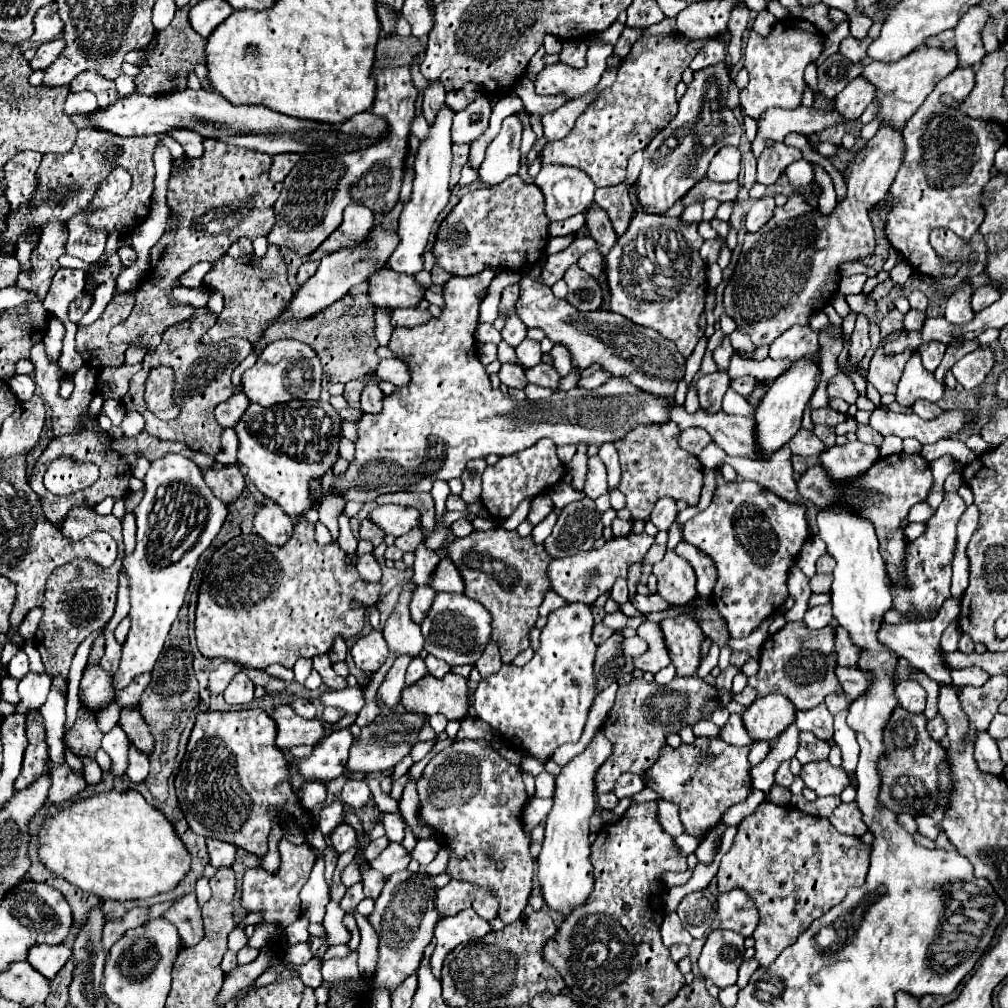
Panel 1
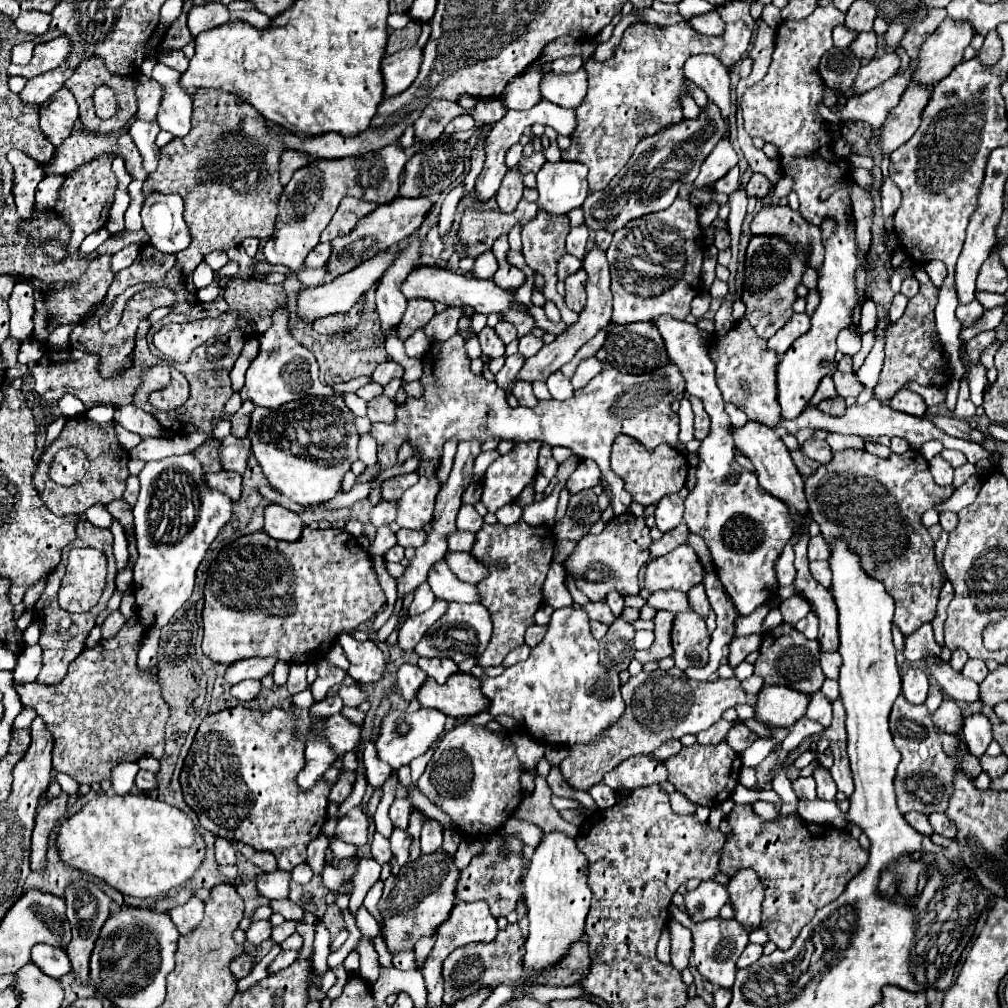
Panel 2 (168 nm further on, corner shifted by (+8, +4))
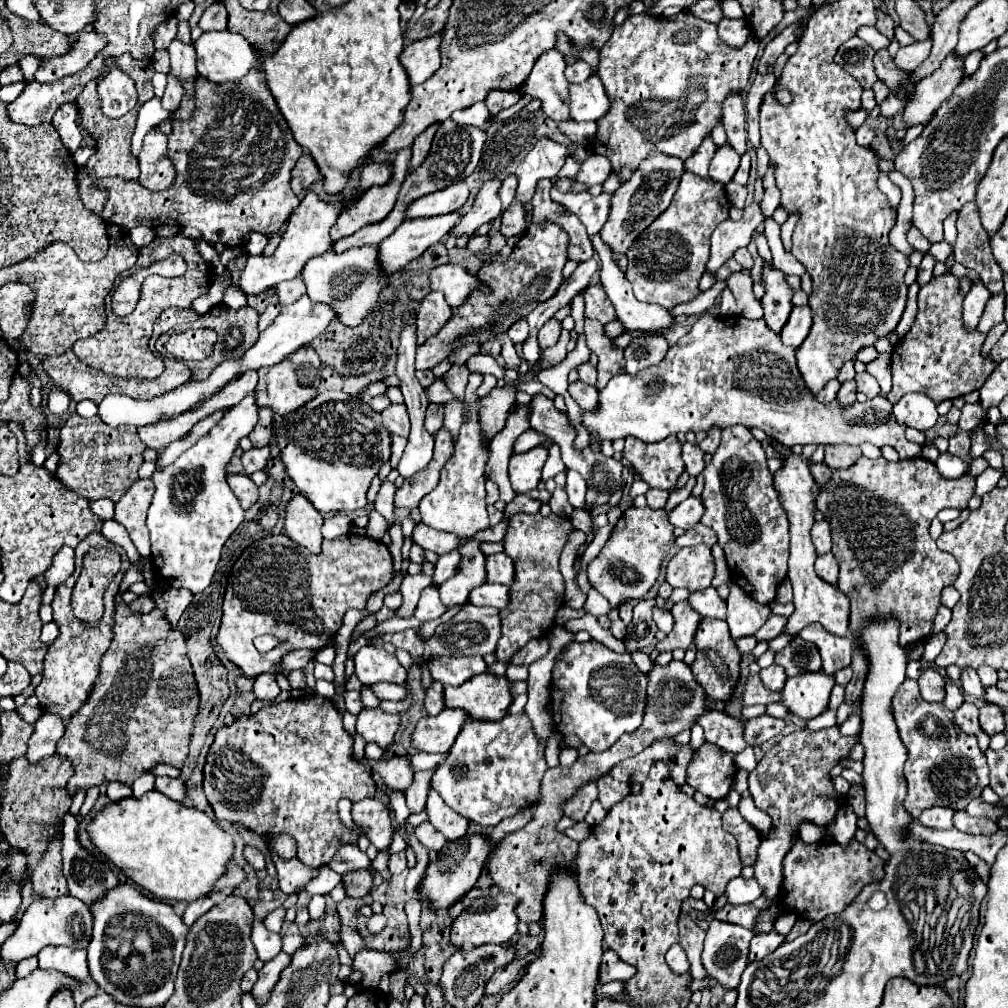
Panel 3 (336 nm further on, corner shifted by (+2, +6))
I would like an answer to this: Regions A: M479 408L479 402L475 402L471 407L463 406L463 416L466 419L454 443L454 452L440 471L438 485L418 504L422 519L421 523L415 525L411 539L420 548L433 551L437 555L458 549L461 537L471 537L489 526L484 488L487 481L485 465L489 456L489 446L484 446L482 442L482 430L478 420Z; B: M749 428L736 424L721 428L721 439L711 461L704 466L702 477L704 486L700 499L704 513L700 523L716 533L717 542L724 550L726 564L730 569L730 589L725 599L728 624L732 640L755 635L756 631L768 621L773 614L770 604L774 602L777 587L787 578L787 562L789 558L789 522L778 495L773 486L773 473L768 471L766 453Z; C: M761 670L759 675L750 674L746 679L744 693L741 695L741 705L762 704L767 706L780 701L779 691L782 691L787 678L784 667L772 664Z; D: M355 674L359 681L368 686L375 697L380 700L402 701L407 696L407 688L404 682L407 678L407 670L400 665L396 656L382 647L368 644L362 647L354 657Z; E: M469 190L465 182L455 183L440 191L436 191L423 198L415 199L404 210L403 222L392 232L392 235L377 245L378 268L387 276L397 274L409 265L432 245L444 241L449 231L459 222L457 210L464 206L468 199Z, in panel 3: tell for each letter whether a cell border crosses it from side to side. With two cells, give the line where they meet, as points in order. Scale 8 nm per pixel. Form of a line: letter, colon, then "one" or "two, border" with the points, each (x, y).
A: two, border (421, 523), (423, 522), (431, 528), (451, 532), (459, 538)
B: two, border (732, 582), (758, 602), (769, 604)
C: two, border (759, 675), (761, 682), (767, 688), (778, 692)
D: two, border (403, 684), (381, 681), (368, 686)
E: two, border (456, 212), (452, 211), (435, 216), (403, 220)

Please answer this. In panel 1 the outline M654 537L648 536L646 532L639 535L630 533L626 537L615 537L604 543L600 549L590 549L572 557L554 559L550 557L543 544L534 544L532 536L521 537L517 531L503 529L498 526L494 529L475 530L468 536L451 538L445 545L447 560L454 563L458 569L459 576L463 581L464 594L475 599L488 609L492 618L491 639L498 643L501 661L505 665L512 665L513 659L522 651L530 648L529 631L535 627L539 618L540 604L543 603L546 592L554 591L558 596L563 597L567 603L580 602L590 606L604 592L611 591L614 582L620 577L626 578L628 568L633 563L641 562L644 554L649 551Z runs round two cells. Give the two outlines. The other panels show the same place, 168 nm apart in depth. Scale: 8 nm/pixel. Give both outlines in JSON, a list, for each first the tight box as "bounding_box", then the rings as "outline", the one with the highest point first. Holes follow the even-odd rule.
[{"bounding_box":[444,526,552,665],"outline":[[[501,526],[488,531],[475,530],[461,538],[451,538],[444,549],[447,560],[454,563],[462,578],[463,593],[482,603],[490,612],[491,639],[498,643],[502,663],[512,665],[518,654],[530,648],[529,631],[535,627],[539,618],[540,604],[543,603],[546,592],[551,590],[550,581],[547,580],[547,566],[552,557],[543,549],[543,544],[534,544],[532,536],[521,537],[517,531],[506,531]]]},{"bounding_box":[547,532,654,606],"outline":[[[646,532],[639,535],[630,533],[626,537],[615,537],[604,543],[600,549],[590,549],[572,557],[551,560],[547,566],[547,580],[551,591],[563,597],[567,603],[580,602],[590,606],[604,592],[611,591],[614,582],[620,577],[626,578],[628,568],[633,563],[641,562],[649,551],[654,537]]]}]

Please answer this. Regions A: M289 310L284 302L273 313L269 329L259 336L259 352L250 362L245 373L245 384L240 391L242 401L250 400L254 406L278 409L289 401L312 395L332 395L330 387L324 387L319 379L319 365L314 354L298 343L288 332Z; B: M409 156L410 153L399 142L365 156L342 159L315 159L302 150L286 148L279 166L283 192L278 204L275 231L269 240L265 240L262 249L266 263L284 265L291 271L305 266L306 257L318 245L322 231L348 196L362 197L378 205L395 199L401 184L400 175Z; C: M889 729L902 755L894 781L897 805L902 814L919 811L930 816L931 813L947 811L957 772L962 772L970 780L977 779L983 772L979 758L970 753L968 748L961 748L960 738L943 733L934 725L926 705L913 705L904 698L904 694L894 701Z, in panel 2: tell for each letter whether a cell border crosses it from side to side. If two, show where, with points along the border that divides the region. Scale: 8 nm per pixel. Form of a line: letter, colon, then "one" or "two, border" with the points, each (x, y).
A: one
B: two, border (316, 159), (305, 167), (298, 168), (292, 174), (285, 187)
C: one

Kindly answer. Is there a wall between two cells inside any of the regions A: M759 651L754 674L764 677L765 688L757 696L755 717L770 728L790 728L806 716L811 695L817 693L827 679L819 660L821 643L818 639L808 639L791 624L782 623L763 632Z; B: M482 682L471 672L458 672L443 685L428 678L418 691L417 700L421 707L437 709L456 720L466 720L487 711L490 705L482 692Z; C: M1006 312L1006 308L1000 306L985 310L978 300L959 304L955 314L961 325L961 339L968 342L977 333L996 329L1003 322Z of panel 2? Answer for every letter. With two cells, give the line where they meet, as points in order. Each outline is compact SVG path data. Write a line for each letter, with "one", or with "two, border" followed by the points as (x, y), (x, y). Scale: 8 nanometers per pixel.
A: two, border (765, 685), (785, 684), (795, 690), (806, 692), (810, 696)
B: one
C: two, border (984, 309), (973, 324), (961, 330)

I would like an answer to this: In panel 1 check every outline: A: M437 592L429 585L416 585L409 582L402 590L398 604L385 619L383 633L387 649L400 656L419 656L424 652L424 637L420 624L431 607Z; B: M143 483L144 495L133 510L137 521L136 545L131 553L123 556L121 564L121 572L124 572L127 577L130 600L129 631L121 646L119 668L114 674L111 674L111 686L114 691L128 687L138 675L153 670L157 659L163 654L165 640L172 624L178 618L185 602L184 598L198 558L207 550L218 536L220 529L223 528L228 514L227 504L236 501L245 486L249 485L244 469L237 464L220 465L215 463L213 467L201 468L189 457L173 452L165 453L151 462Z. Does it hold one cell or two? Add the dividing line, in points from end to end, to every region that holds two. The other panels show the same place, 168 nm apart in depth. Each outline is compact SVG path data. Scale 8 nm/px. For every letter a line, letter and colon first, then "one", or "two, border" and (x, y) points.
A: two, border (417, 586), (410, 594), (408, 607), (410, 616), (419, 624)
B: two, border (201, 468), (200, 471), (205, 484), (226, 504)

